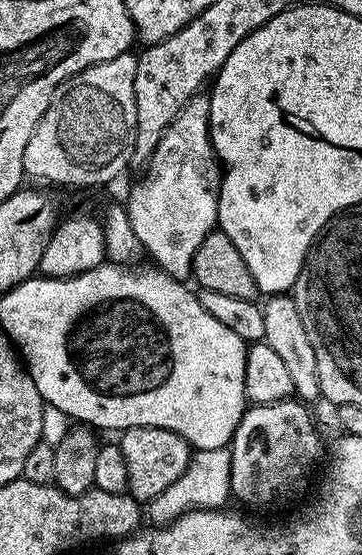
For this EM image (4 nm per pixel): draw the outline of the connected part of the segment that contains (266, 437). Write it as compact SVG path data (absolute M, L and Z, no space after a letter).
M290 397L246 410L229 444L231 495L249 507L273 507L289 499L309 479L321 459L321 439L304 402Z

